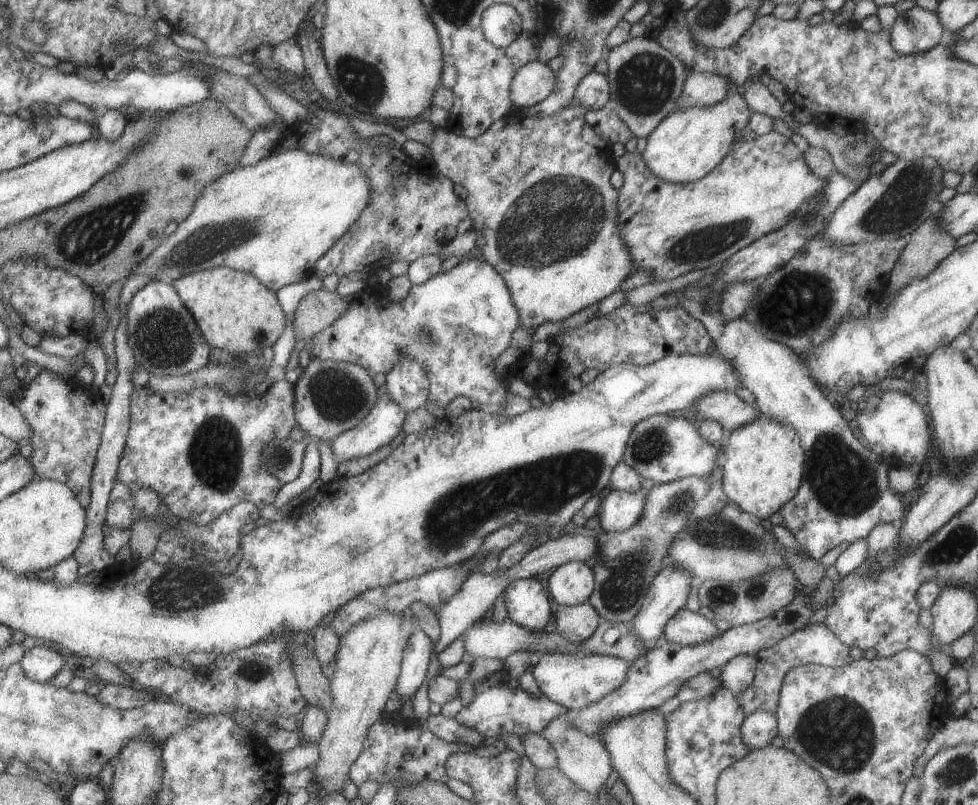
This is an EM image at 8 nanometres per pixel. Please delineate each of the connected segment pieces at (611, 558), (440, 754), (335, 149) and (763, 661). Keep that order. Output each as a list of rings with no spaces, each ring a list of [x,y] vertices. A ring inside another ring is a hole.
[[[710,474],[702,477],[686,476],[668,483],[655,484],[646,491],[644,505],[639,515],[639,520],[625,530],[601,531],[594,539],[597,543],[597,550],[594,554],[594,589],[589,595],[588,602],[597,611],[597,614],[608,620],[611,624],[627,623],[638,613],[641,603],[647,594],[651,581],[655,578],[658,570],[661,569],[663,560],[667,553],[674,536],[682,531],[688,524],[688,518],[696,505],[696,502],[710,489]]]
[[[384,712],[380,718],[377,718],[375,722],[371,723],[371,726],[367,729],[366,737],[363,741],[363,748],[361,749],[361,752],[359,753],[359,756],[353,761],[353,764],[349,767],[348,770],[348,777],[353,784],[355,784],[356,787],[358,787],[362,782],[365,782],[365,780],[375,780],[377,783],[386,783],[388,780],[391,782],[401,782],[403,784],[413,784],[417,781],[420,781],[421,779],[431,779],[434,781],[439,781],[440,783],[446,784],[446,782],[449,780],[447,773],[445,772],[445,761],[447,760],[447,757],[451,754],[451,744],[449,742],[444,741],[443,739],[437,738],[432,732],[429,732],[427,730],[427,727],[425,726],[419,726],[418,722],[415,718],[411,718],[408,720],[394,720],[392,719],[392,714],[388,712]]]
[[[319,106],[310,107],[310,117],[308,118],[309,122],[307,124],[301,124],[301,126],[309,126],[303,134],[299,134],[295,138],[295,148],[303,150],[310,155],[322,155],[323,157],[331,157],[333,159],[338,159],[339,161],[346,162],[350,165],[357,165],[359,169],[363,171],[365,178],[368,182],[368,187],[370,188],[370,199],[366,204],[366,207],[361,209],[361,212],[358,214],[357,220],[354,223],[350,224],[350,228],[345,230],[341,236],[334,242],[331,248],[327,249],[321,257],[319,257],[315,264],[312,266],[312,274],[320,279],[325,278],[328,274],[336,274],[339,277],[342,277],[345,274],[352,272],[357,272],[359,270],[366,270],[368,272],[375,272],[375,270],[381,268],[387,268],[387,264],[391,261],[404,260],[409,264],[411,261],[419,257],[424,257],[425,255],[435,255],[436,257],[441,258],[455,258],[459,259],[461,256],[467,255],[469,252],[475,251],[475,239],[476,239],[476,230],[473,226],[473,221],[470,219],[469,211],[467,210],[466,204],[463,199],[458,198],[453,193],[453,183],[442,174],[435,172],[433,170],[433,162],[417,162],[417,170],[415,169],[415,160],[413,158],[405,158],[405,152],[401,149],[401,145],[395,141],[388,141],[387,144],[375,144],[374,141],[371,141],[370,138],[362,138],[353,130],[351,124],[349,123],[349,117],[344,113],[335,113],[334,111],[322,110]]]
[[[823,623],[807,624],[788,634],[772,647],[758,650],[754,656],[756,667],[751,684],[742,693],[734,694],[745,716],[755,711],[767,711],[774,714],[781,688],[780,683],[790,668],[805,663],[815,663],[824,667],[842,667],[851,661],[849,647],[843,644]]]

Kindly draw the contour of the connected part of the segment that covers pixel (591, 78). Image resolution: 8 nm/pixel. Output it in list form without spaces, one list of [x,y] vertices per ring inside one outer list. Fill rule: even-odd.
[[[589,71],[577,83],[573,100],[586,109],[593,110],[609,105],[610,86],[606,74]]]

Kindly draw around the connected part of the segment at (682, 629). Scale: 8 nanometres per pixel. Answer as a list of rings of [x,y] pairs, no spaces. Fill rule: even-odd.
[[[683,608],[664,624],[662,639],[687,646],[701,644],[719,633],[713,621]]]

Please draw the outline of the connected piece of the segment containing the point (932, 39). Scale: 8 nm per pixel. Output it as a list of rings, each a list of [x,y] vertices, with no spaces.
[[[916,6],[897,13],[889,31],[891,46],[900,55],[925,52],[938,45],[943,34],[936,12]]]

